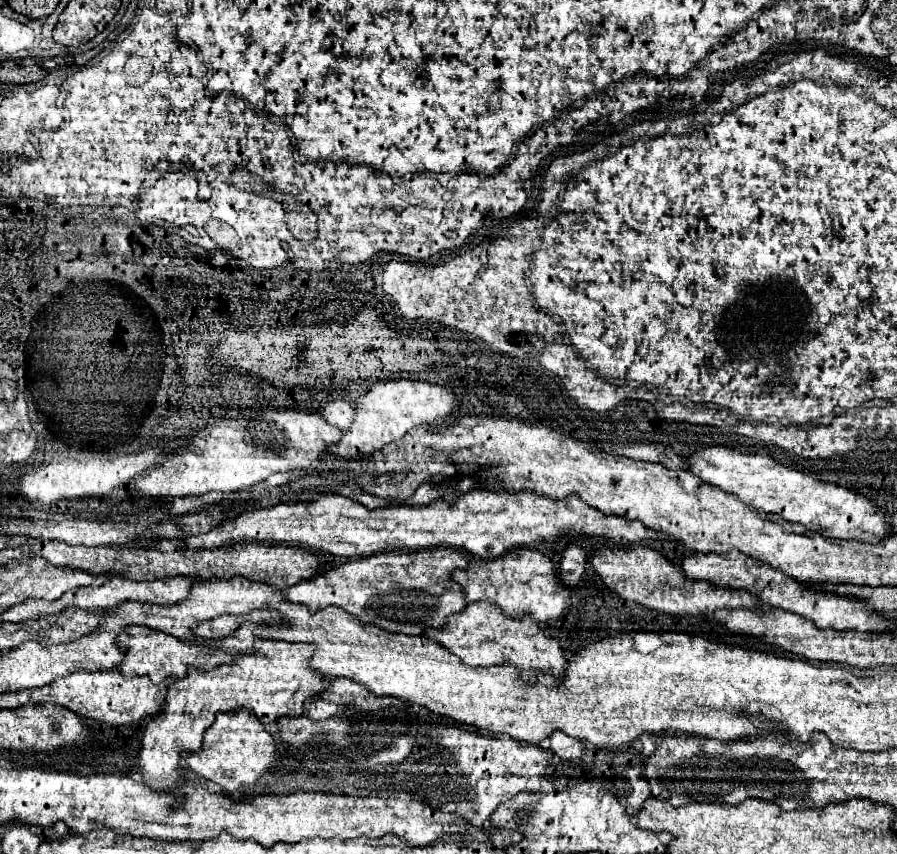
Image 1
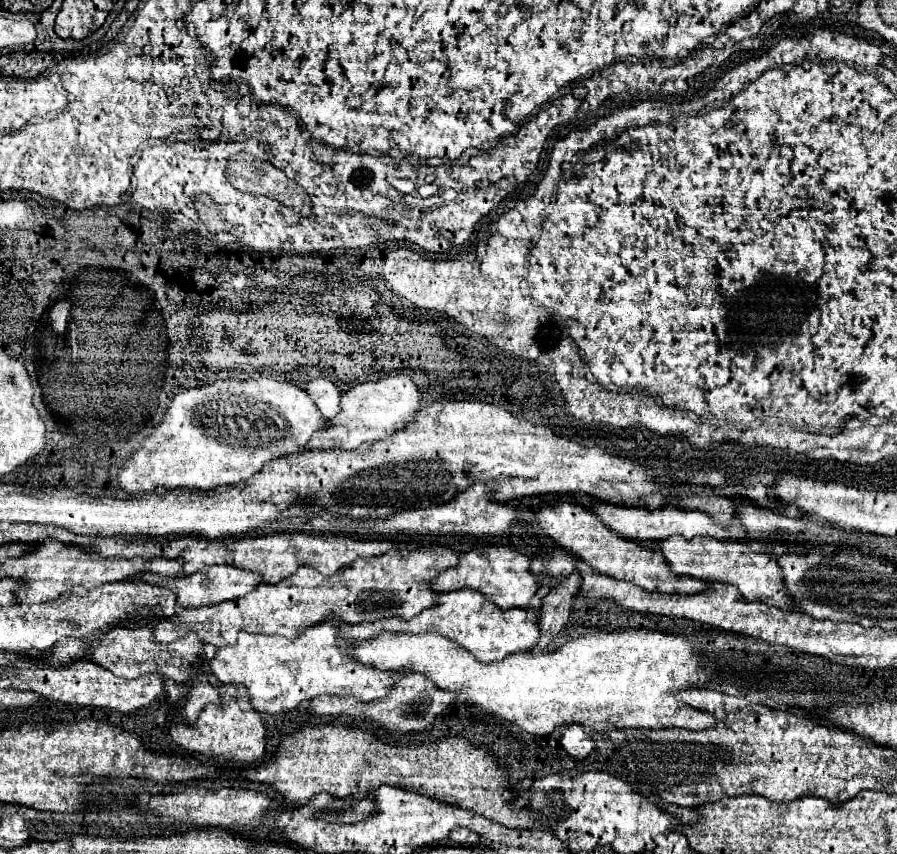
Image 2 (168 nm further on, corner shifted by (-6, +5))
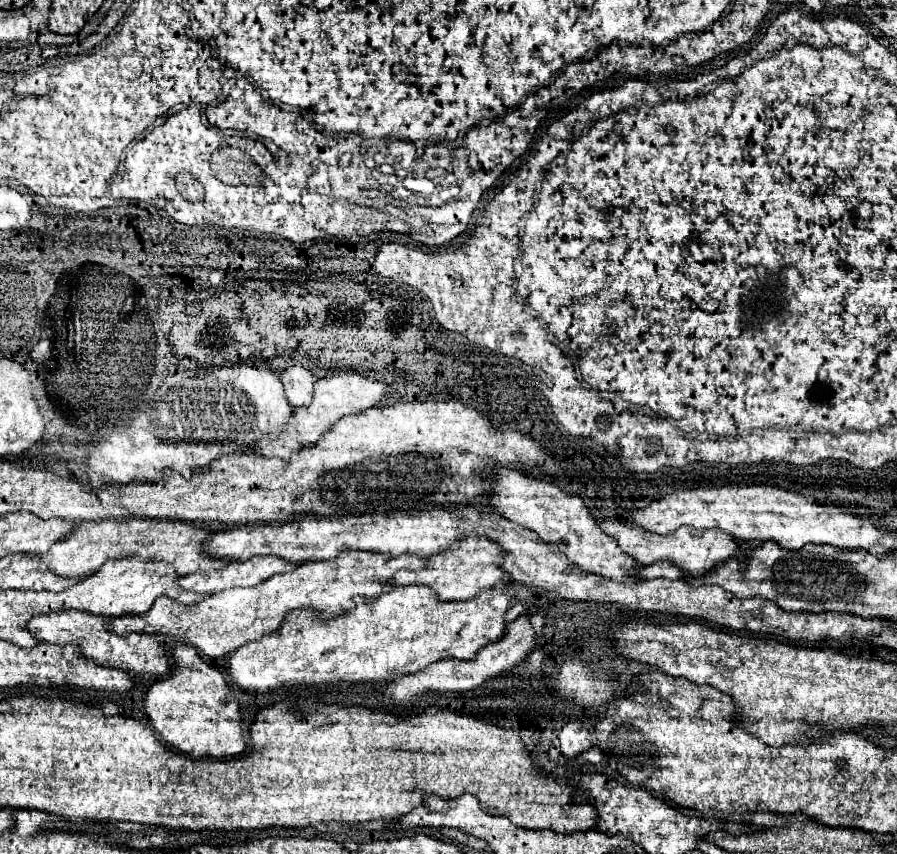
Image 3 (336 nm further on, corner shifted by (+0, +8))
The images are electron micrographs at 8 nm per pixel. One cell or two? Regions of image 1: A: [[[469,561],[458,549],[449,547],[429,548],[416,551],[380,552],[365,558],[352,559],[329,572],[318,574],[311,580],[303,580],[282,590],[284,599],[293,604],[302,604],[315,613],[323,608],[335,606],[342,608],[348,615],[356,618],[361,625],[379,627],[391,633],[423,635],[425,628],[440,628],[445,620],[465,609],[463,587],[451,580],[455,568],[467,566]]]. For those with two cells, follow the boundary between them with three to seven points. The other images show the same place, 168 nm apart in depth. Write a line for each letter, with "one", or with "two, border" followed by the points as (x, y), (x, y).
A: one

